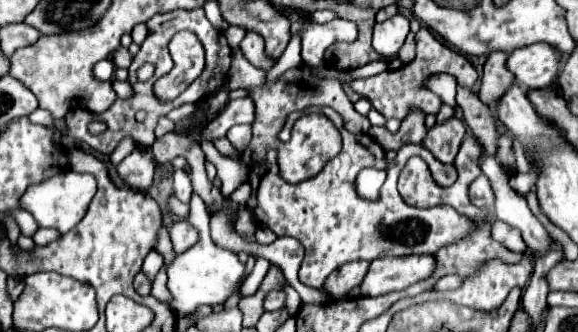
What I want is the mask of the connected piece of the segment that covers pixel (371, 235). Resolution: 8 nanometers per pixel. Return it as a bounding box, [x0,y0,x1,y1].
[252,107,478,287]

